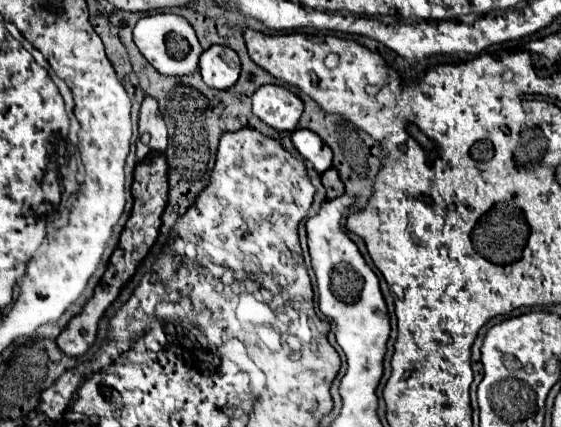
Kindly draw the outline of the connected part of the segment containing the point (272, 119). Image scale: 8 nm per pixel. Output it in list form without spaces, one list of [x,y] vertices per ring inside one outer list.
[[[276,84],[260,86],[252,94],[252,114],[282,132],[292,132],[298,128],[302,108],[304,106],[296,94]]]

